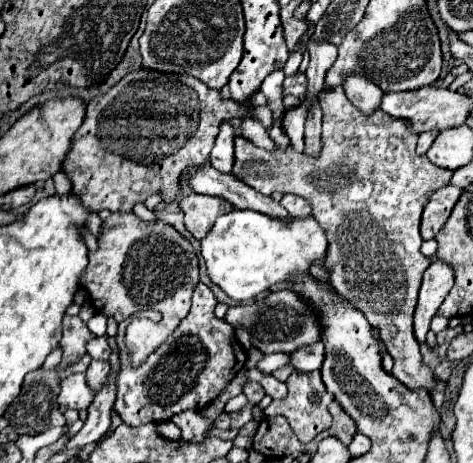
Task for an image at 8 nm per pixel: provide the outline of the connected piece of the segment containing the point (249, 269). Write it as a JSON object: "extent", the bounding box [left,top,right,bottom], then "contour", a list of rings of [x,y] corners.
{"extent":[202,210,328,302],"contour":[[[232,210],[224,216],[220,216],[208,236],[202,240],[202,256],[208,266],[208,276],[214,284],[218,284],[232,300],[244,302],[250,298],[256,298],[258,294],[264,294],[270,290],[270,286],[278,282],[288,282],[302,278],[310,272],[310,266],[324,258],[328,250],[328,242],[324,236],[324,230],[314,220],[314,216],[308,216],[306,220],[298,220],[288,216],[284,222],[274,220],[272,216],[266,216],[264,212],[254,210]]]}

